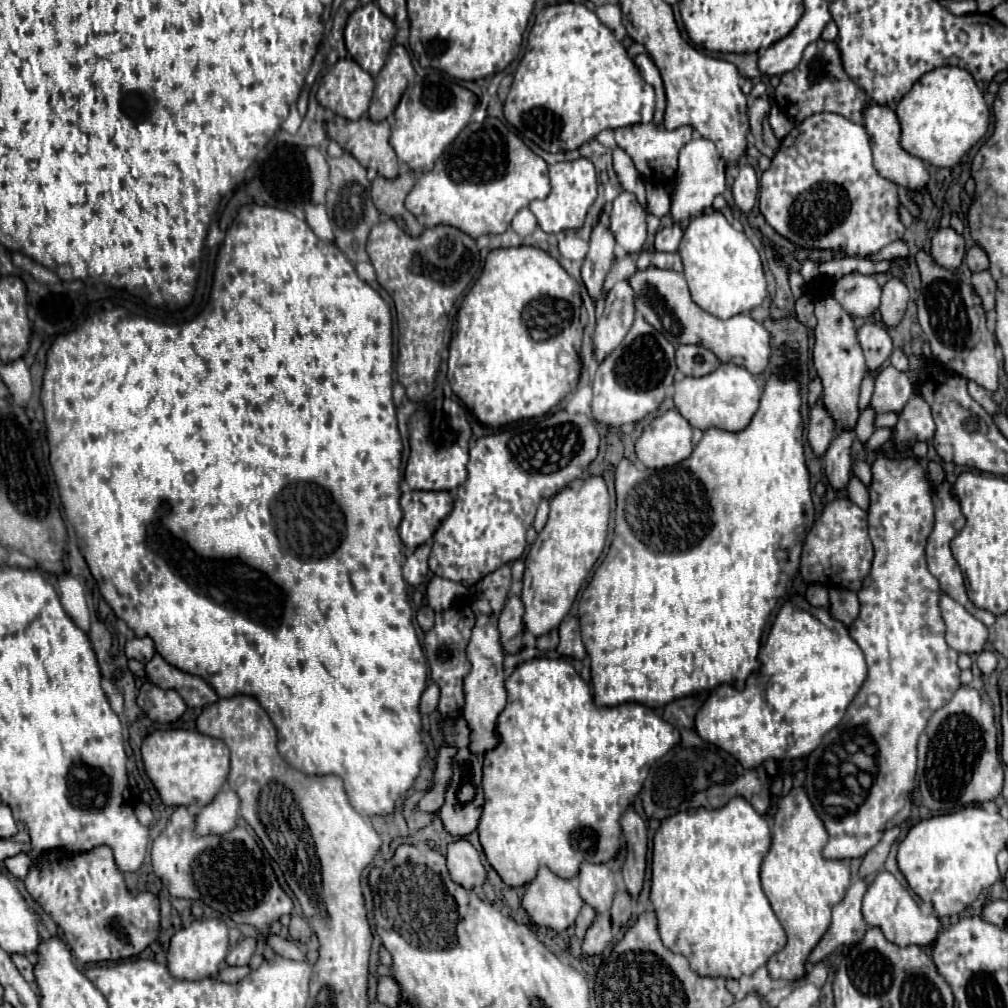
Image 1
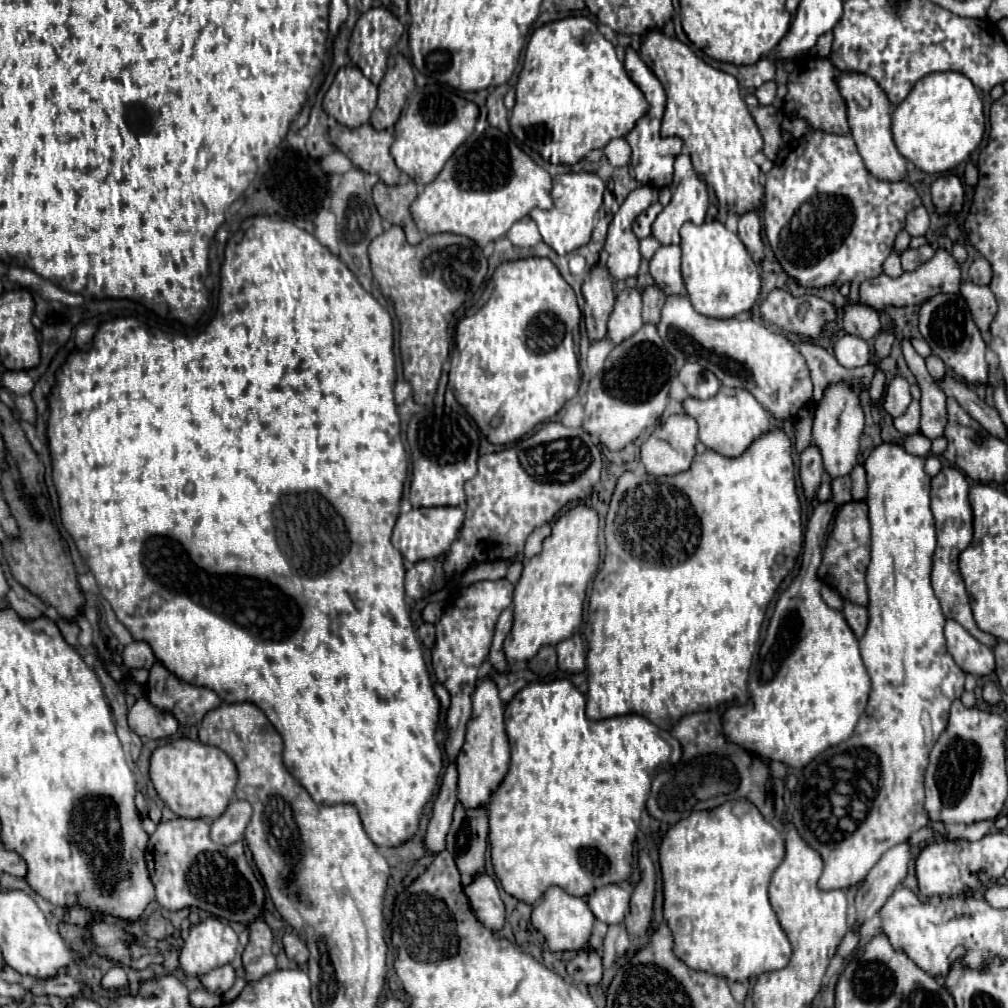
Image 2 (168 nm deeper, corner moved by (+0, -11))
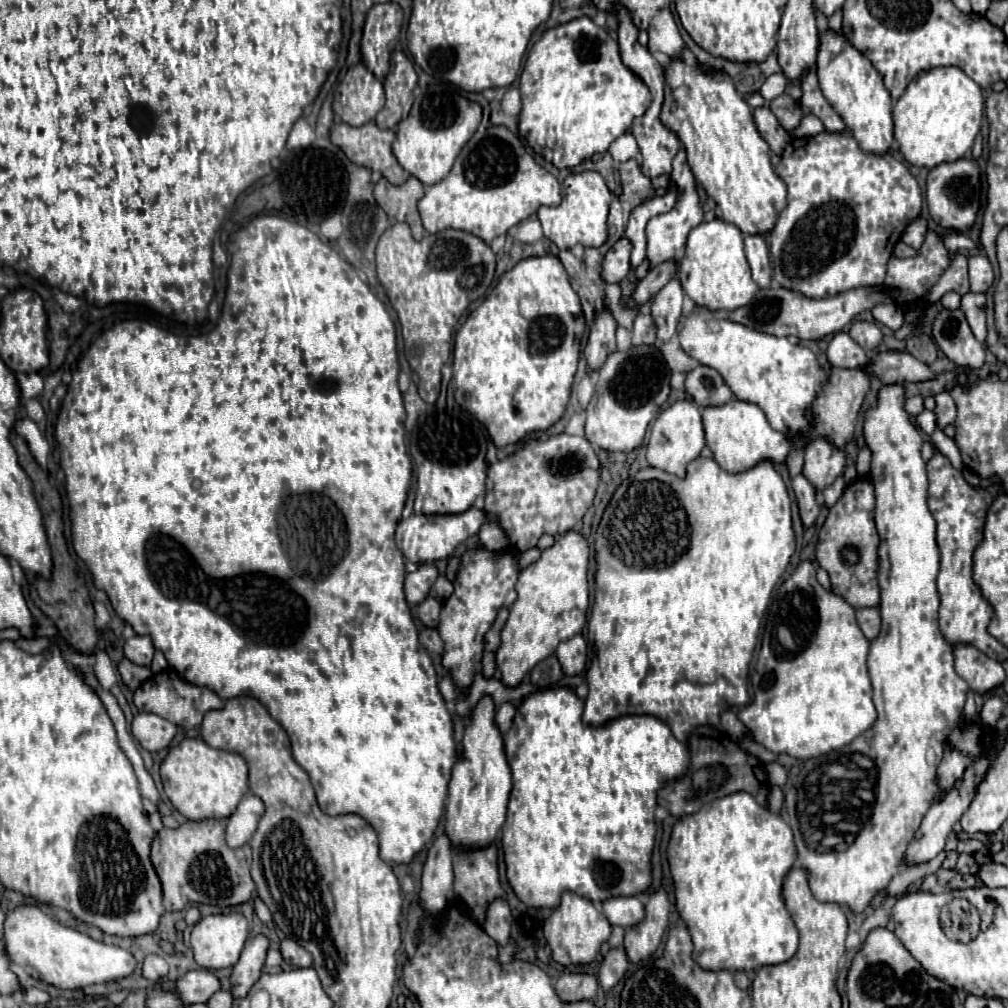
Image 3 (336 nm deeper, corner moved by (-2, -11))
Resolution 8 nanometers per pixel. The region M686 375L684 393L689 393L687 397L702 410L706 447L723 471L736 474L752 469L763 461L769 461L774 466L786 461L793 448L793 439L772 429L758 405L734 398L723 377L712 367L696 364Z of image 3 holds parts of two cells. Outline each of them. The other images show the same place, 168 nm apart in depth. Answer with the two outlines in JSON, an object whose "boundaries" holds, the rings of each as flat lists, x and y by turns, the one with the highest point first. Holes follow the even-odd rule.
{"boundaries":[[[696,364,685,379,684,393,702,410,704,407,723,406,734,399,718,371,706,365]],[[734,398,723,406,702,409,706,447,713,453,712,458,727,473,736,474,752,469,763,461,781,465,793,448,793,439,778,433,769,425,765,413,758,405]]]}

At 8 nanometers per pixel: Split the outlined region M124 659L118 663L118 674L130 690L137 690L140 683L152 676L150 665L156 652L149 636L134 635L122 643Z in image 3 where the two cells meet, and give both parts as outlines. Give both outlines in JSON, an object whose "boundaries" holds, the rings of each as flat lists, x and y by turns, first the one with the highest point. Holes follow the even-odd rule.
{"boundaries":[[[134,635,122,643,124,657,135,665,150,666,156,652,149,636]],[[126,658,118,663,117,670,123,684,133,691,139,688,140,683,147,681,152,676,150,666,135,665]]]}

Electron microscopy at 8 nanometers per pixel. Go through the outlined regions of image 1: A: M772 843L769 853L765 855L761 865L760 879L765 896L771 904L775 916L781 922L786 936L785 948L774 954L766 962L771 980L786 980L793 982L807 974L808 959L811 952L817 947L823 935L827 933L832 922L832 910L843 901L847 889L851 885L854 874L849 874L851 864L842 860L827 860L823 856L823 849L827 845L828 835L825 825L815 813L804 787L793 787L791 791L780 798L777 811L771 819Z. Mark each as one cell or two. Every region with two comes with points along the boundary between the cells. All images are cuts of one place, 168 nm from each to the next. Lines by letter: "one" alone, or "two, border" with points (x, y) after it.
A: one

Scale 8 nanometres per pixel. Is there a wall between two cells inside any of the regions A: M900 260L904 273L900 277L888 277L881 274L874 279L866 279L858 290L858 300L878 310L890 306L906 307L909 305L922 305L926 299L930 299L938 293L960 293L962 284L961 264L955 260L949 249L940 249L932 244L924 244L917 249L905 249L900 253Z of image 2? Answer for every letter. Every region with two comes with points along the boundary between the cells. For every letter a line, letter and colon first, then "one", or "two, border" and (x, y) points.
A: two, border (935, 247), (930, 259), (921, 263), (914, 270), (904, 272)

